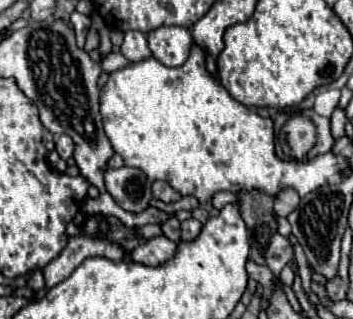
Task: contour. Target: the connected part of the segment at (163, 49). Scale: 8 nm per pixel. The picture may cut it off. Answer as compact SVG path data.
M163 26L163 28L151 30L147 34L147 42L149 42L153 58L173 68L187 60L187 52L193 44L193 38L187 28Z

